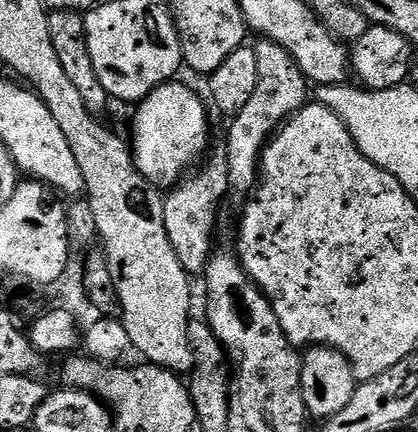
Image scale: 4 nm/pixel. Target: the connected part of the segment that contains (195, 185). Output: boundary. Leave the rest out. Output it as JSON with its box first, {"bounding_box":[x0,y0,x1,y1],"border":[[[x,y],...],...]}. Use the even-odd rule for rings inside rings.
{"bounding_box":[163,147,231,274],"border":[[[224,147],[215,148],[208,153],[204,161],[206,164],[201,169],[198,167],[192,174],[186,175],[163,200],[165,206],[163,222],[167,226],[167,238],[171,238],[171,246],[175,246],[175,254],[179,262],[190,274],[204,273],[209,267],[210,259],[215,252],[213,231],[217,228],[217,207],[220,206],[221,199],[231,192],[229,159]]]}

